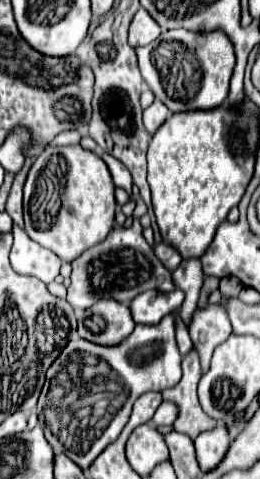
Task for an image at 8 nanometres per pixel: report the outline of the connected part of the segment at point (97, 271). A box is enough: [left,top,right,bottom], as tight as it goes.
[66,199,178,309]

